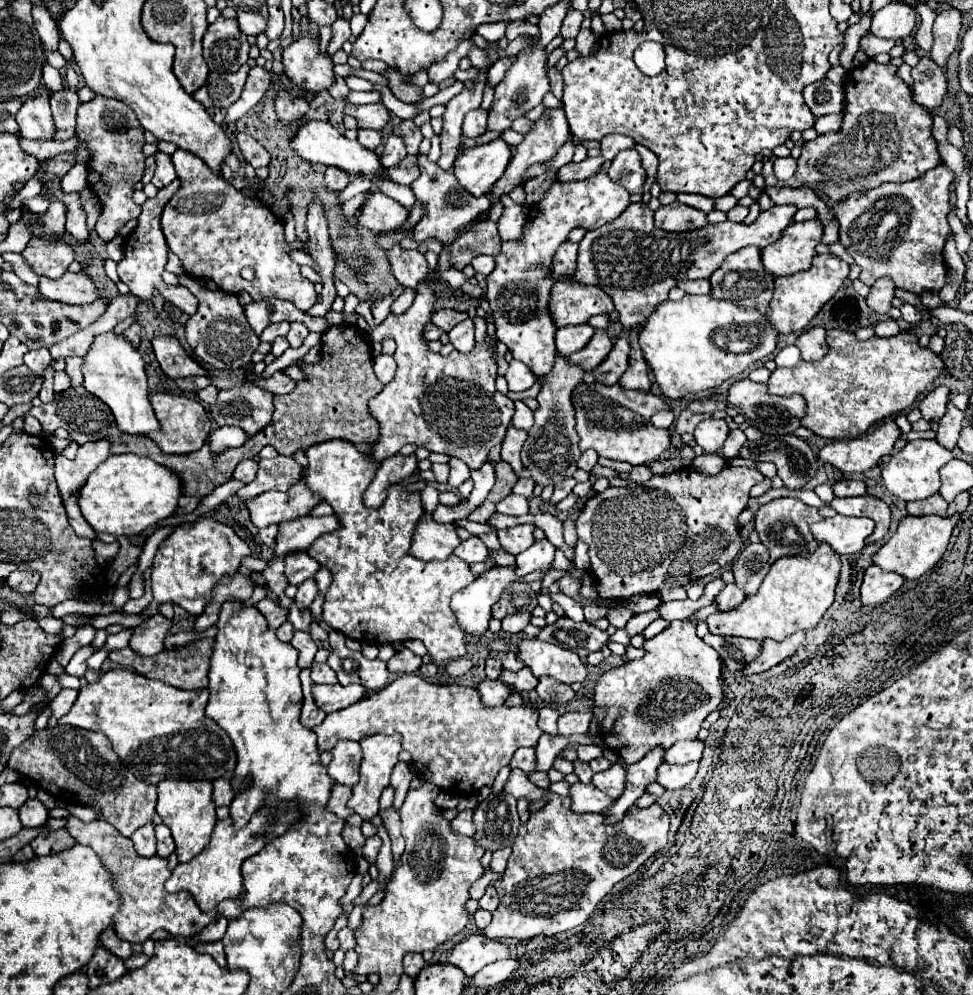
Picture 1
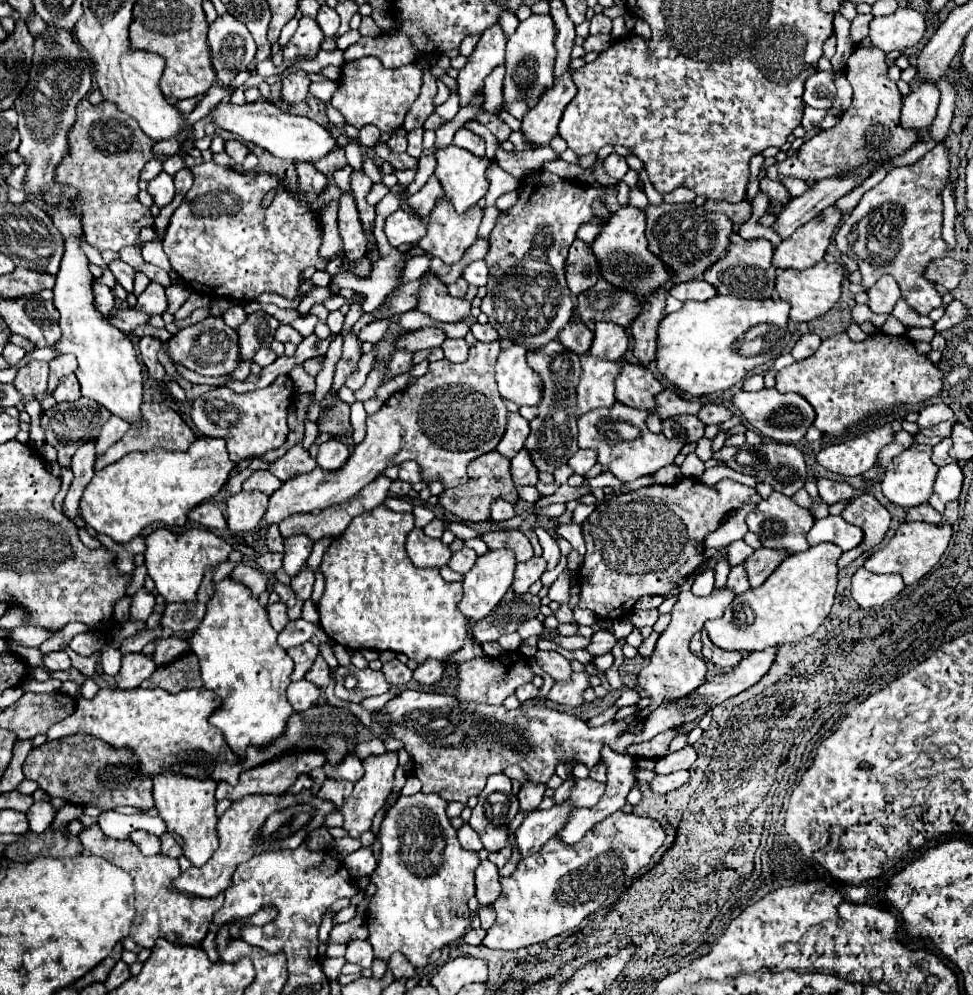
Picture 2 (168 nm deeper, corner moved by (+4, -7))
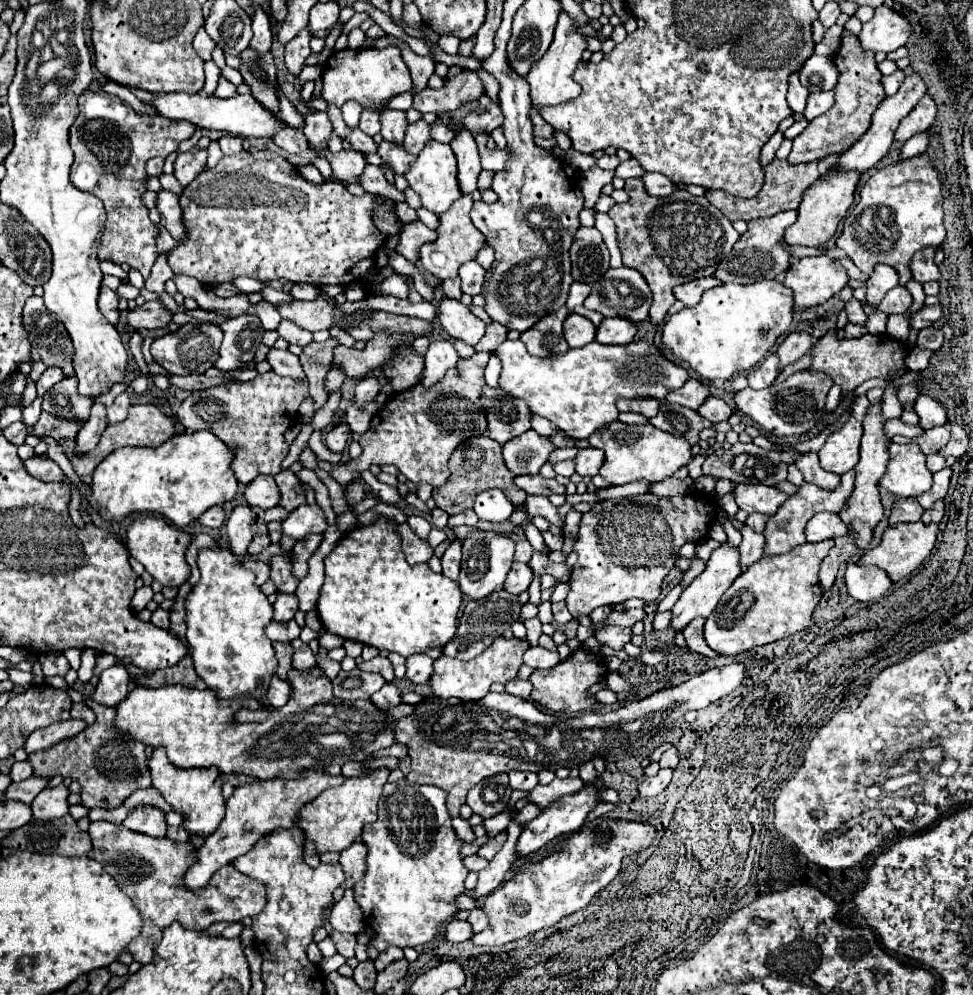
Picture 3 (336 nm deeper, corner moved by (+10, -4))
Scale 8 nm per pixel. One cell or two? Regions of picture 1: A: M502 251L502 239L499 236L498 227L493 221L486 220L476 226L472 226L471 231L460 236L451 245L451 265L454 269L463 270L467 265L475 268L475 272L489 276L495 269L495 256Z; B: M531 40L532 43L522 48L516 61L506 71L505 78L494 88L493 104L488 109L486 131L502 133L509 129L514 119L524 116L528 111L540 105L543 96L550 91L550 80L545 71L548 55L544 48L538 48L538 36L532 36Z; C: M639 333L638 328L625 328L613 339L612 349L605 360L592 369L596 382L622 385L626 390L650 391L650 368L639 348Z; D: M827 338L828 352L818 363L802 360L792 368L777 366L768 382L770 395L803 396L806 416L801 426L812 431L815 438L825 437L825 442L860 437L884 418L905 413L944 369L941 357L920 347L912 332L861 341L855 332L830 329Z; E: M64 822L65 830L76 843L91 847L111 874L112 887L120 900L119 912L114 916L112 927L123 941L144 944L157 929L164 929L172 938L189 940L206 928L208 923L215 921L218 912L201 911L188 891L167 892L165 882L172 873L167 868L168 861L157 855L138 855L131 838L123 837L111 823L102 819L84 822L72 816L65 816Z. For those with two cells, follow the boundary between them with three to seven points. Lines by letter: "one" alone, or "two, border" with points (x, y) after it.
A: two, border (494, 258), (487, 254), (480, 254), (470, 264)
B: one
C: two, border (630, 330), (628, 336), (627, 367), (620, 375), (618, 383)
D: one
E: one

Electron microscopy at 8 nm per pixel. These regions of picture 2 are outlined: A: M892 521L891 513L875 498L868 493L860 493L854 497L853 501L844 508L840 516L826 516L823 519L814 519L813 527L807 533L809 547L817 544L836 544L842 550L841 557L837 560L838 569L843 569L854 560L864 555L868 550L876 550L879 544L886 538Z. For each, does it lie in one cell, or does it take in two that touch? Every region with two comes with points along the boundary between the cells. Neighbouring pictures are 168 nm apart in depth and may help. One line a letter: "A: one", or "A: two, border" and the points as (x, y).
A: two, border (840, 516), (856, 525), (863, 534), (862, 539), (855, 547), (842, 552)

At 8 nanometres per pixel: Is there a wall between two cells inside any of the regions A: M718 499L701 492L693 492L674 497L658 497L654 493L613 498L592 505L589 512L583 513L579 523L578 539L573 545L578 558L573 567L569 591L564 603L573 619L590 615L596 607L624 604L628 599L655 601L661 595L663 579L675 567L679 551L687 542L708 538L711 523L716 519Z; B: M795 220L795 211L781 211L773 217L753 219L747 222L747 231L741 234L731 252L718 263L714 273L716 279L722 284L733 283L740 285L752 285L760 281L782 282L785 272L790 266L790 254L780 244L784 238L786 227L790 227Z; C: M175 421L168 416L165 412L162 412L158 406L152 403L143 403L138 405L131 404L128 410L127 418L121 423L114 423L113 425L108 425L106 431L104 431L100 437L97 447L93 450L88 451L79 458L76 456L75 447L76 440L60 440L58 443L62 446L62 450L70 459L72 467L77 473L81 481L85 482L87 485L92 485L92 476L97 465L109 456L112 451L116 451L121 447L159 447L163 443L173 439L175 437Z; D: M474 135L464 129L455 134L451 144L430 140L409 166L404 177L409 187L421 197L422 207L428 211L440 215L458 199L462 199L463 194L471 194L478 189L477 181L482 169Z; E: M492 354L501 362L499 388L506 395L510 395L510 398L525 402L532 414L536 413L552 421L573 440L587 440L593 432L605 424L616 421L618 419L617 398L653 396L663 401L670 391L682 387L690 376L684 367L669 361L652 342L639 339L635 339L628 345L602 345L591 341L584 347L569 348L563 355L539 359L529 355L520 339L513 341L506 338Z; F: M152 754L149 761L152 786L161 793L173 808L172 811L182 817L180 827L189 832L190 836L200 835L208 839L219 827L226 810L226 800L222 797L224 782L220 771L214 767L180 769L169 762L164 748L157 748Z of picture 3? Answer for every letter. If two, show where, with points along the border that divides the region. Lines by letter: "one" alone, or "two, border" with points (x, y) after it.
A: one
B: one
C: one
D: two, border (450, 144), (456, 161), (456, 177), (460, 189), (464, 193)
E: one
F: one

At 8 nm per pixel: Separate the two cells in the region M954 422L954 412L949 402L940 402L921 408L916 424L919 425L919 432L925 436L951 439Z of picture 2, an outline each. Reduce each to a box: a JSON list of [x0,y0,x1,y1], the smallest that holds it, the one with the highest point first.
[[916,402,955,428],[919,421,954,439]]

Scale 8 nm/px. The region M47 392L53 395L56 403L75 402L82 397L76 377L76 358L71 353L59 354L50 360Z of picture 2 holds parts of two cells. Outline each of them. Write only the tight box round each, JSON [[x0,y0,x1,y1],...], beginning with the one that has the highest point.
[[47,353,76,394],[52,373,82,403]]

